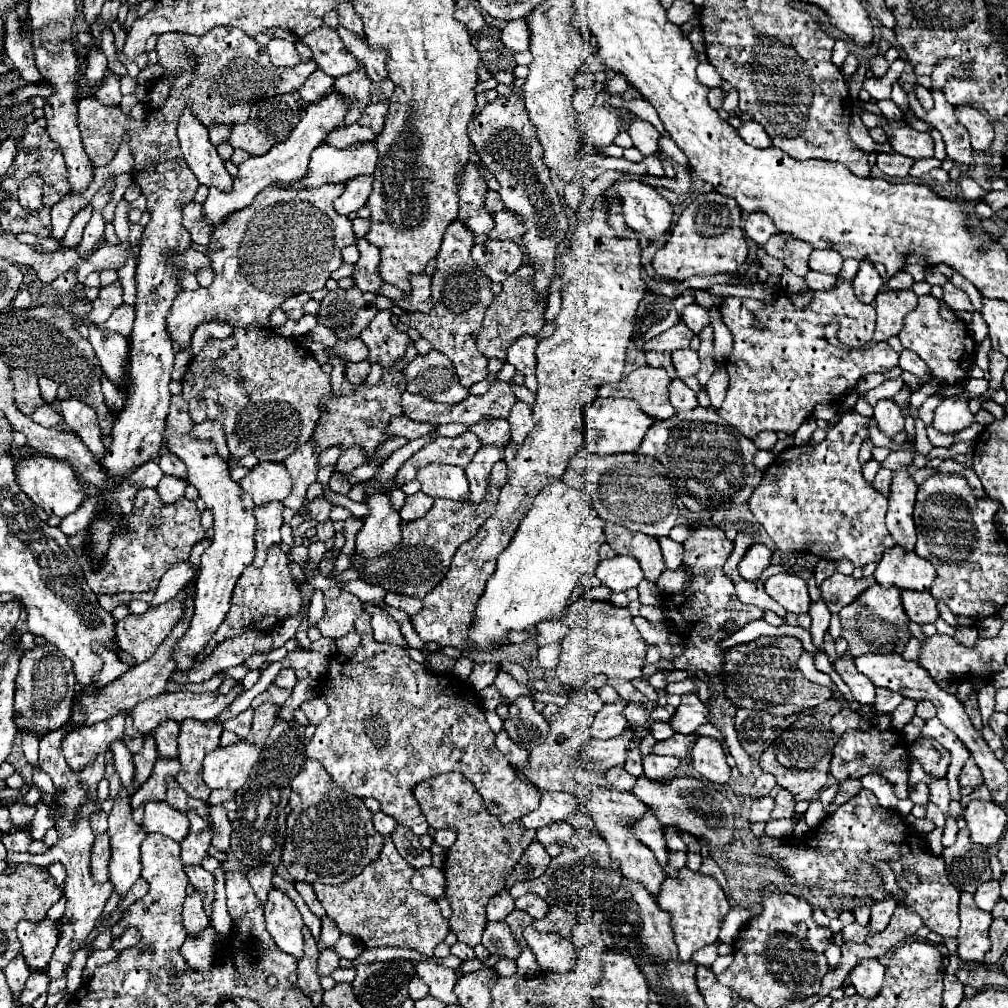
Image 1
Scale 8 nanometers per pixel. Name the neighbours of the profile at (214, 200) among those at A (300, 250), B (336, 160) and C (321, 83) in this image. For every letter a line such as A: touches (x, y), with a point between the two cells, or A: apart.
A: touches (247, 205)
B: touches (307, 168)
C: touches (322, 97)

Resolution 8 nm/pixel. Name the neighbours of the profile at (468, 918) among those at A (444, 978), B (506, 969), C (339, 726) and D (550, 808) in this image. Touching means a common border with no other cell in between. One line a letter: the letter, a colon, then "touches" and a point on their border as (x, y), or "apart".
A: apart
B: apart
C: touches (474, 789)
D: touches (526, 826)

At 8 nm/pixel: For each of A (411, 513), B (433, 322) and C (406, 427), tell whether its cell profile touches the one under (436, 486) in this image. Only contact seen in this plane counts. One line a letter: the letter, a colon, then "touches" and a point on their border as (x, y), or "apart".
A: touches (426, 494)
B: apart
C: apart

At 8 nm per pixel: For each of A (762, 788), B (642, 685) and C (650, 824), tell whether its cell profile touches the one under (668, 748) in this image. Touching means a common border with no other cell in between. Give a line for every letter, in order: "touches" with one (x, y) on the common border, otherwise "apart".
A: apart
B: apart
C: apart

